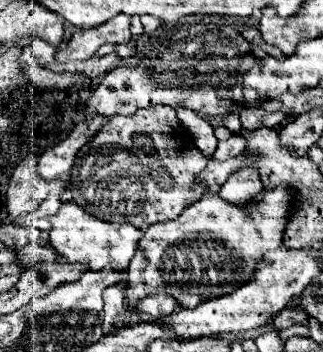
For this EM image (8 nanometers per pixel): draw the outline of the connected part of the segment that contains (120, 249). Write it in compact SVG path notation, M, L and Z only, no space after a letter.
M62 201L56 215L50 217L50 245L64 255L68 263L86 263L92 271L100 271L106 265L112 265L116 271L126 271L130 259L138 249L138 241L142 239L142 231L132 227L130 223L106 223L86 213L74 201Z

